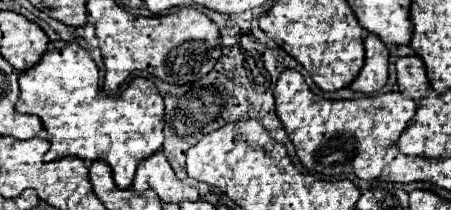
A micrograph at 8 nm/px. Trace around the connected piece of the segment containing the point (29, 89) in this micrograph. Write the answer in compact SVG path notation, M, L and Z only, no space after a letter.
M68 43L60 49L46 51L36 67L20 75L20 97L16 103L16 111L30 113L42 119L50 141L50 151L44 155L44 161L56 161L66 155L80 157L88 163L104 161L112 167L114 181L120 189L128 189L132 185L138 163L154 155L164 139L164 99L158 93L156 85L146 77L134 77L119 97L102 95L98 89L98 67L88 51L82 49L78 43Z

